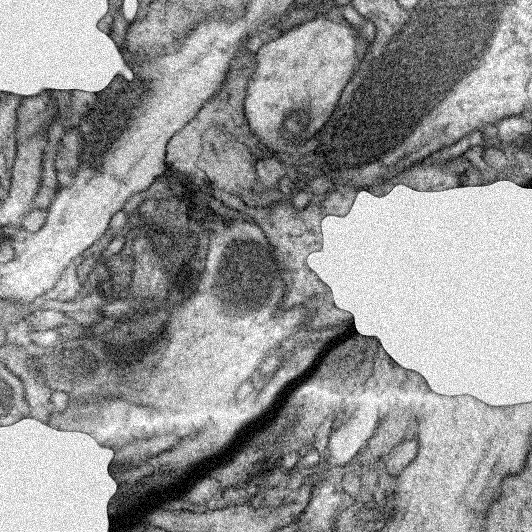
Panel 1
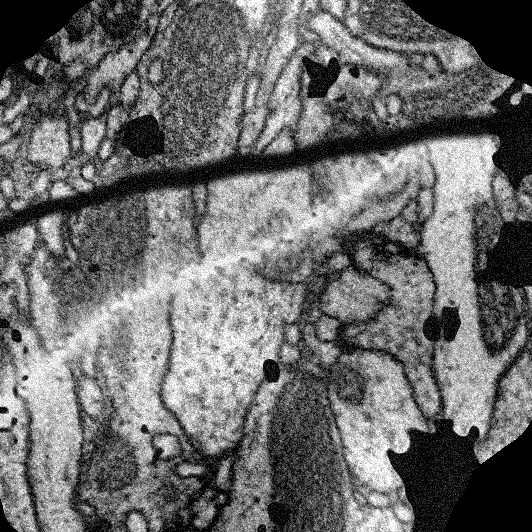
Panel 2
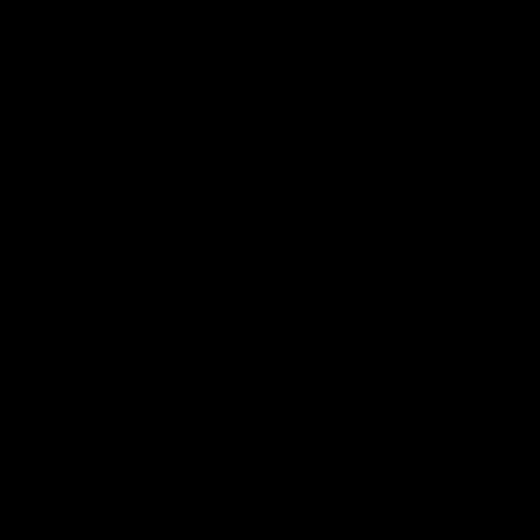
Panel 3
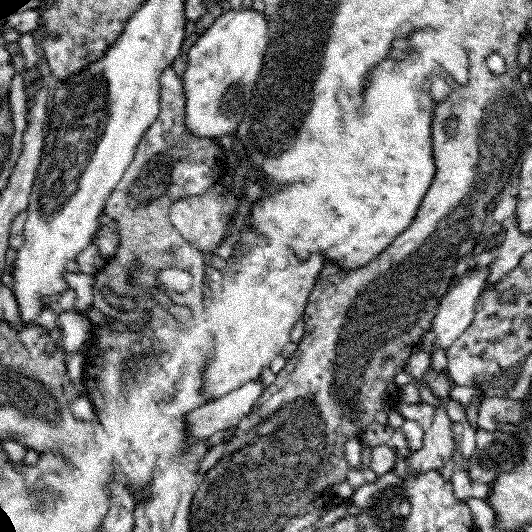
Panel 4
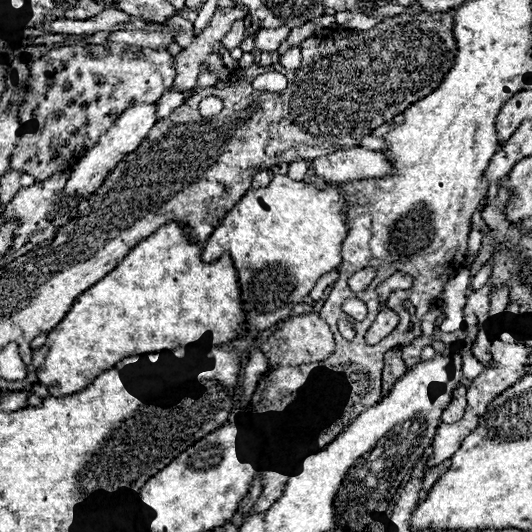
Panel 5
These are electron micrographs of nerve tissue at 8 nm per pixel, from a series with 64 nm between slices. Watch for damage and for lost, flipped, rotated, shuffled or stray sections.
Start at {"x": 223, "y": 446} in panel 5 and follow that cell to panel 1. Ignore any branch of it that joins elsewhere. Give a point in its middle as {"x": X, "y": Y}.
{"x": 297, "y": 78}

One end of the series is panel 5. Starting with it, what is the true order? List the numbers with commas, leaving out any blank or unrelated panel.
5, 4, 2, 1

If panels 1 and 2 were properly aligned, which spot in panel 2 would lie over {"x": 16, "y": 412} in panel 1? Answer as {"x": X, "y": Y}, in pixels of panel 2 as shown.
{"x": 352, "y": 20}

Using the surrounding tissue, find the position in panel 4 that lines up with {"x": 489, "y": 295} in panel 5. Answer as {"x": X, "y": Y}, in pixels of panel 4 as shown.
{"x": 32, "y": 341}

